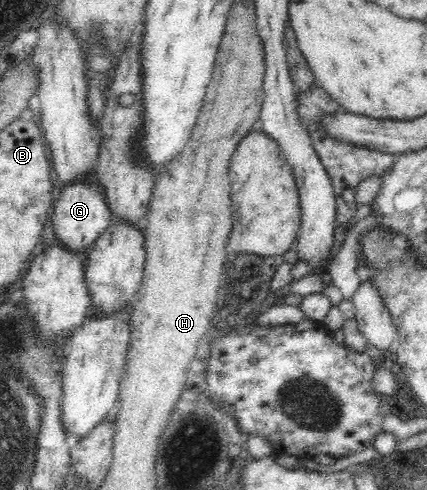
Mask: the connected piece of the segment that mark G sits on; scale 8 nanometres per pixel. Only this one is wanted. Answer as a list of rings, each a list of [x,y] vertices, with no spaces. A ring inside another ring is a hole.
[[[94,173],[85,181],[76,181],[61,189],[60,197],[54,203],[53,216],[51,217],[56,243],[62,245],[70,253],[84,253],[95,244],[97,238],[105,233],[112,224],[110,209],[102,197],[102,187]]]

